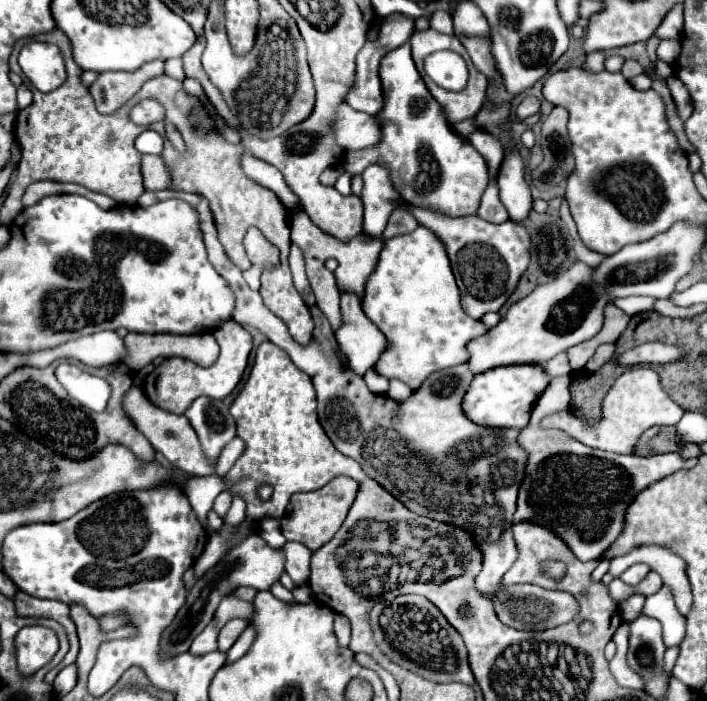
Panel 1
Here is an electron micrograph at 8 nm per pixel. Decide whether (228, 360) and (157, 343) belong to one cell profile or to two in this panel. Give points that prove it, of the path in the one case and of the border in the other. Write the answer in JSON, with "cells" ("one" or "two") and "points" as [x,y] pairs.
{"cells":"two","points":[[166,358],[181,356],[195,362],[202,368],[211,367],[211,365],[218,361],[220,355],[219,344],[211,335],[211,332]]}

